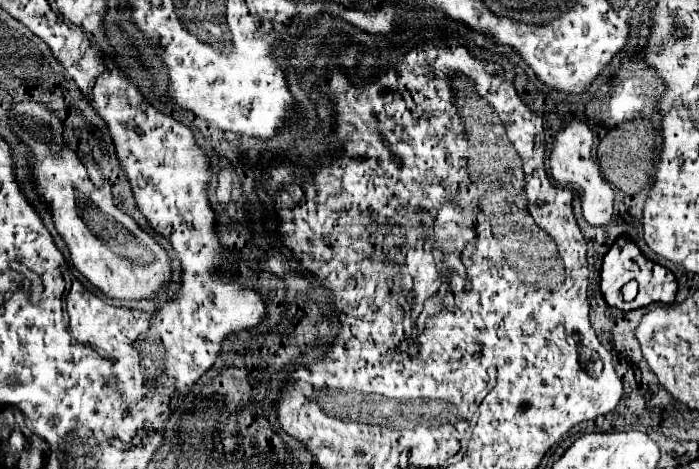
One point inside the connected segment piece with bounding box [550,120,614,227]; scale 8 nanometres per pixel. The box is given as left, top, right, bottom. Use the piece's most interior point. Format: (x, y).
(570, 162)

